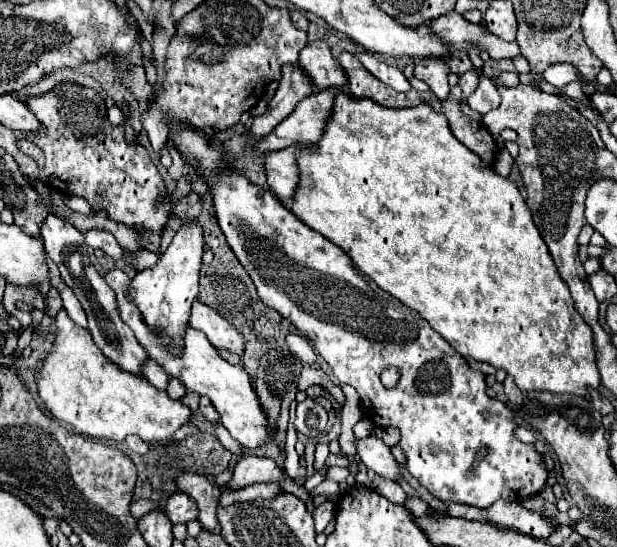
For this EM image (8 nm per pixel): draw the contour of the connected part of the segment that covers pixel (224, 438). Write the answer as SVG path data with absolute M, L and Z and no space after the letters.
M217 424L217 428L215 428L215 434L217 434L217 438L219 438L219 442L233 454L233 456L239 456L241 458L241 448L243 446L239 446L233 438L231 438L231 434L221 426L221 424Z

